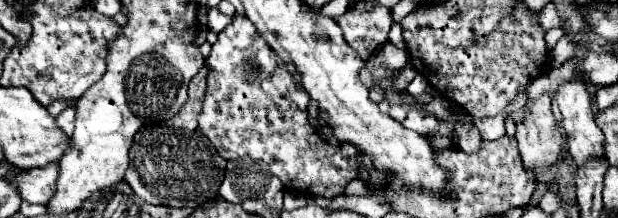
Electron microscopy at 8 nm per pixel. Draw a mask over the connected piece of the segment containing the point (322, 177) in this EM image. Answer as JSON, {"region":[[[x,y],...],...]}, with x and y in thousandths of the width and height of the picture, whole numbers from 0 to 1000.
{"region":[[[377,73],[377,110],[371,110],[351,174],[351,193],[345,202],[338,257],[332,266],[332,303],[338,312],[338,339],[335,339],[335,404],[332,404],[332,450],[328,450],[328,505],[322,523],[322,596],[345,651],[348,688],[354,697],[354,716],[361,716],[364,734],[383,734],[390,716],[403,716],[409,734],[426,734],[426,743],[435,743],[435,771],[439,789],[458,835],[461,872],[468,881],[494,881],[494,890],[503,890],[503,899],[545,899],[545,890],[555,890],[558,853],[578,817],[578,771],[581,771],[581,743],[578,743],[578,697],[568,661],[555,661],[549,679],[536,670],[529,642],[523,642],[516,624],[516,606],[503,578],[500,560],[500,514],[497,514],[497,477],[500,477],[500,440],[497,422],[490,422],[487,385],[484,385],[484,358],[477,349],[477,321],[471,312],[471,294],[458,294],[458,275],[451,275],[451,257],[445,257],[445,239],[439,239],[439,211],[413,147],[413,119],[406,110],[406,92],[400,92],[396,73]]]}

